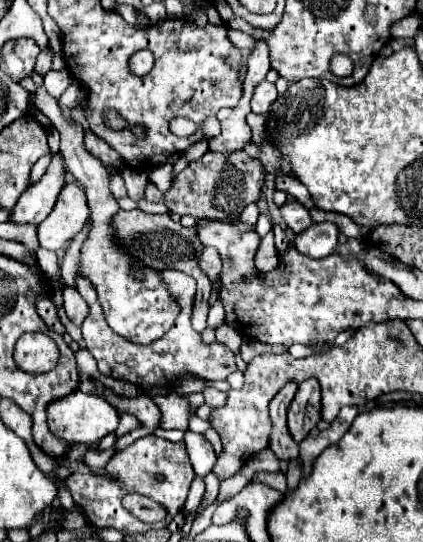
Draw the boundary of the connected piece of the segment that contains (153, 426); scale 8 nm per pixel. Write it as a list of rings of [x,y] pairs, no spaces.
[[[107,390],[105,392],[105,398],[120,413],[133,414],[142,423],[141,428],[135,428],[131,432],[127,432],[125,436],[121,436],[117,440],[115,450],[121,450],[121,448],[129,446],[133,440],[137,440],[141,436],[147,436],[147,434],[153,434],[155,430],[159,430],[161,414],[157,410],[157,404],[147,394],[141,394],[137,398],[126,398],[115,394],[112,390]]]

